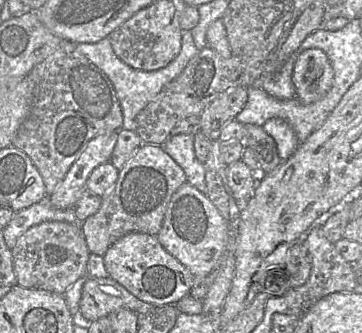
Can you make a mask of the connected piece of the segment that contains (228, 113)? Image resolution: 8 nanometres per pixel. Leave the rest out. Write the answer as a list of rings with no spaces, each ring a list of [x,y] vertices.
[[[234,87],[212,101],[201,115],[200,131],[212,141],[219,140],[223,127],[236,119],[248,97],[247,87]]]

